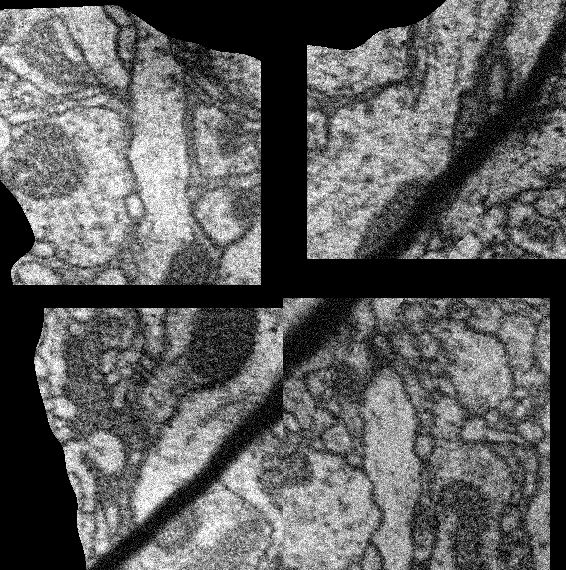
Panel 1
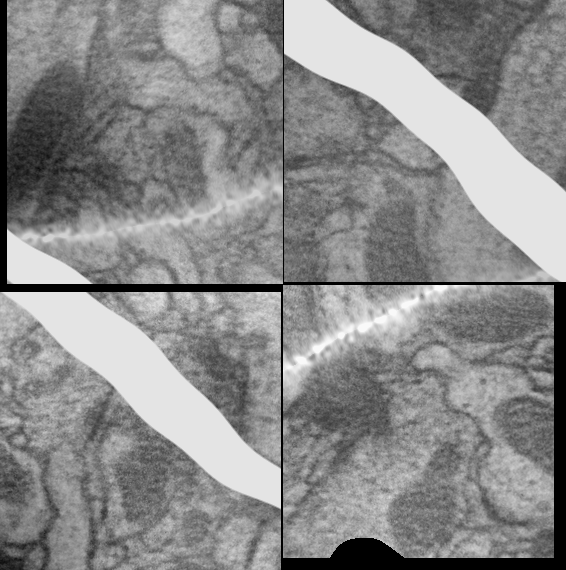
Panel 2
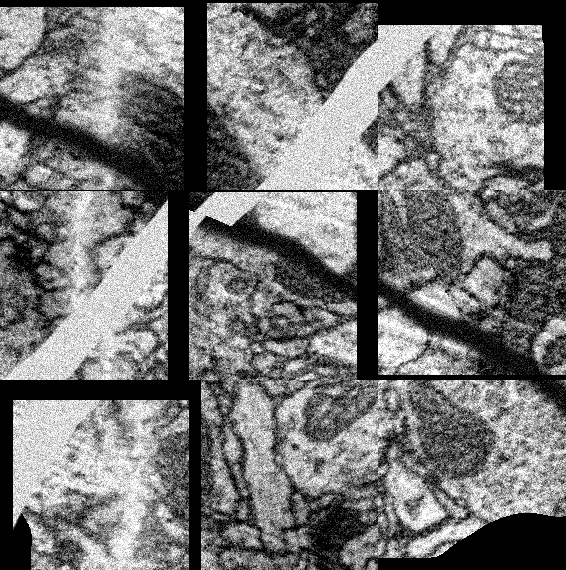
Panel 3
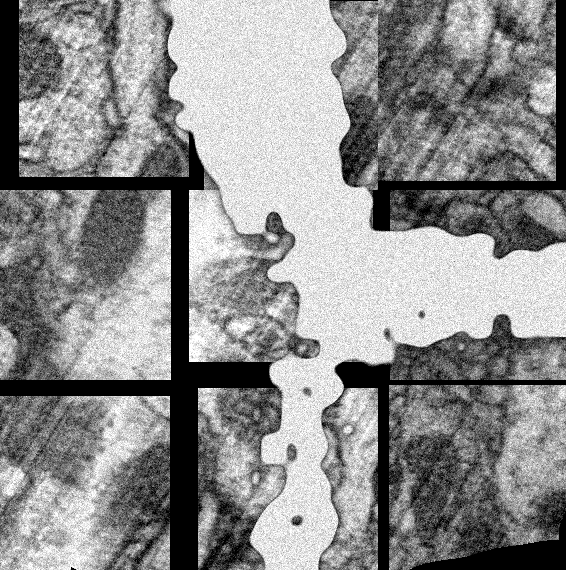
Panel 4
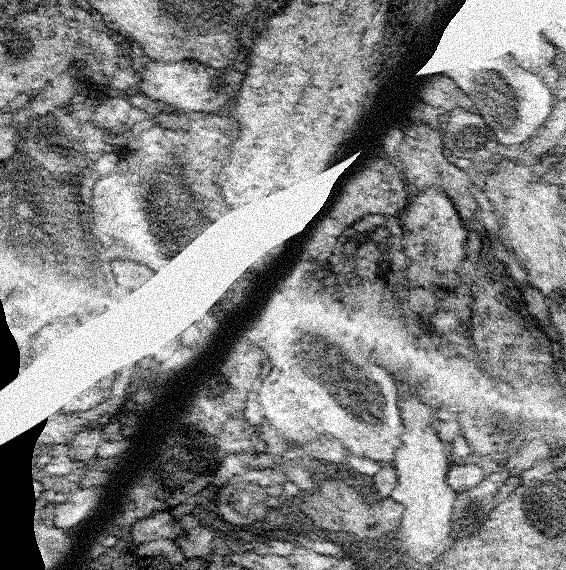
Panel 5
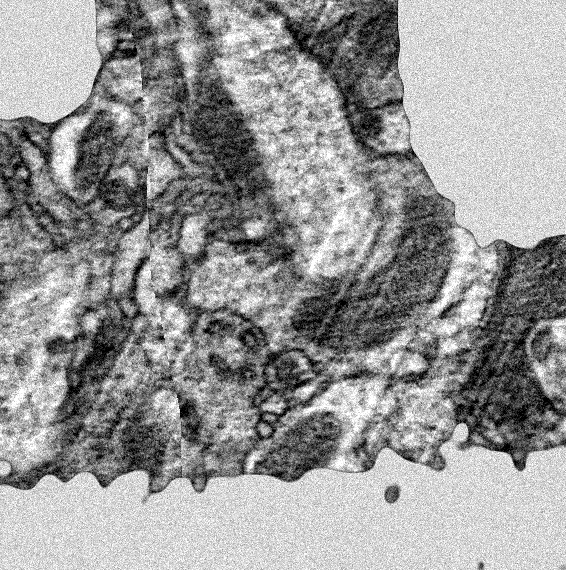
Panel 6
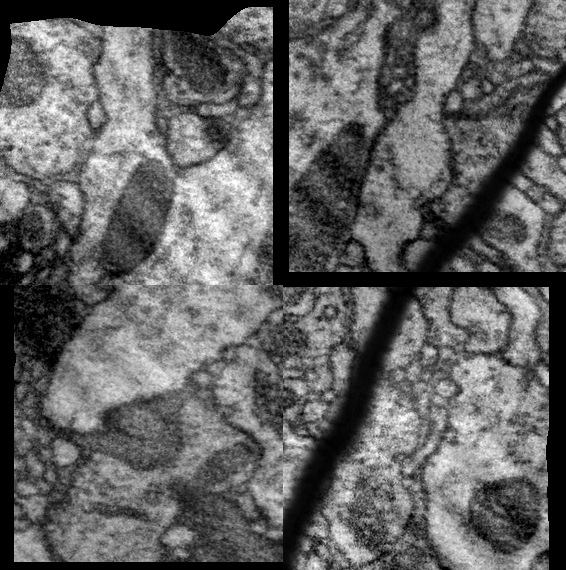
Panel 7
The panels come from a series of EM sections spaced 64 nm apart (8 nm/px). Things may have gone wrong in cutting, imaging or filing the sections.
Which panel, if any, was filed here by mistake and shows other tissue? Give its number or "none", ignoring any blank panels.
none

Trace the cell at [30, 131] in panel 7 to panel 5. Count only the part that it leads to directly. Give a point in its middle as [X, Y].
[20, 59]

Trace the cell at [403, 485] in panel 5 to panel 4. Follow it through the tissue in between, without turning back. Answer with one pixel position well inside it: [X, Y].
[360, 422]

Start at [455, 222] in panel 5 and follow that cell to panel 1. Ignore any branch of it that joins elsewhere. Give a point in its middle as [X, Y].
[428, 346]

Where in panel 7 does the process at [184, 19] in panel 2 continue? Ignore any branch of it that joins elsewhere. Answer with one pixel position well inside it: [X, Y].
[501, 9]

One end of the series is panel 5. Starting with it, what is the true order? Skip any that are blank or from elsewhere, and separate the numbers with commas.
5, 6, 2, 3, 4, 1, 7

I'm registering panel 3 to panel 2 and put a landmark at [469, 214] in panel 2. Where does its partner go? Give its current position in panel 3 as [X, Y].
[343, 180]

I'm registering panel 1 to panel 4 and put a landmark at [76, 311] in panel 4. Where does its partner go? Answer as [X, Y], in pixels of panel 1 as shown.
[188, 418]

